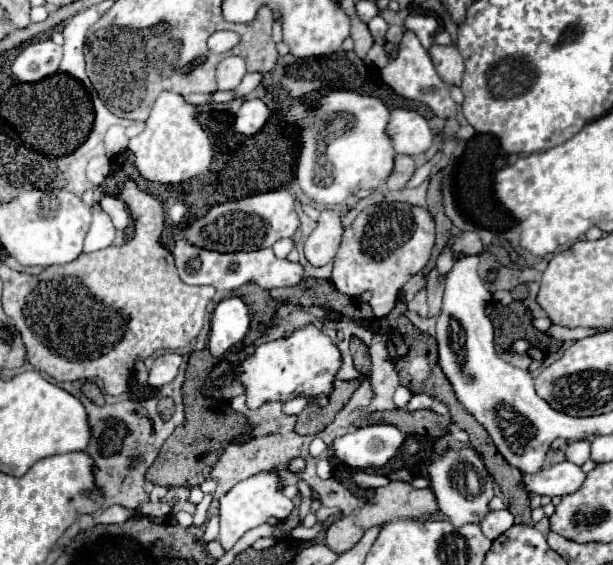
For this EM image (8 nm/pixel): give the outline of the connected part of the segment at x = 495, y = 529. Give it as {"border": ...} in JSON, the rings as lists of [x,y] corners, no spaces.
{"border":[[[502,509],[502,511],[490,511],[484,521],[478,523],[482,533],[488,537],[488,539],[496,539],[500,533],[504,533],[506,529],[510,529],[514,525],[514,517],[508,509]]]}

